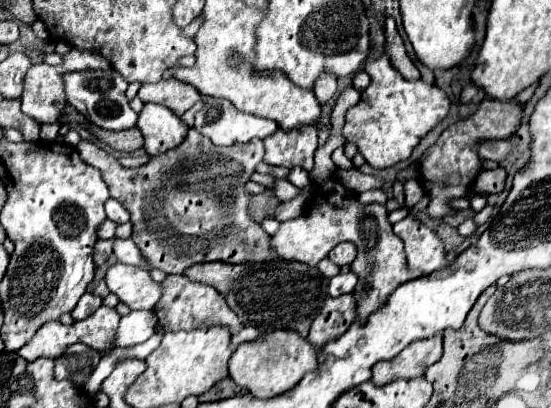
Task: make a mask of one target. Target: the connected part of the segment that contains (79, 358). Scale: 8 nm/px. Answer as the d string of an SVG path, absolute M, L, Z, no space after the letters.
M73 343L67 347L67 353L55 359L55 377L57 379L71 379L75 385L83 385L89 377L89 373L97 367L101 355L99 351L83 345Z

